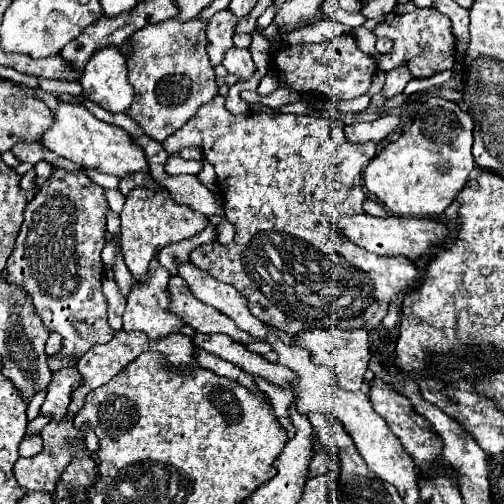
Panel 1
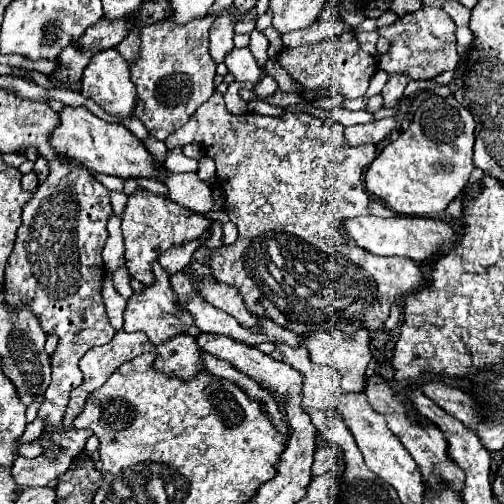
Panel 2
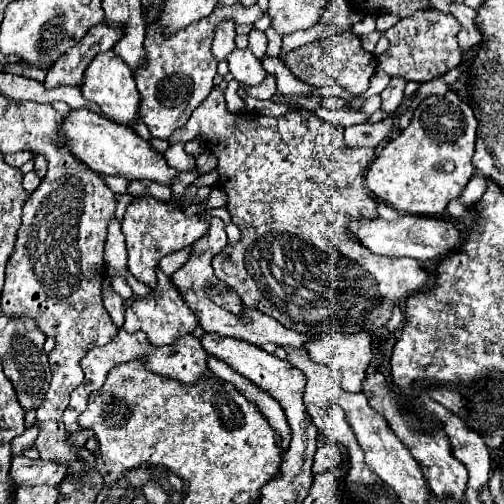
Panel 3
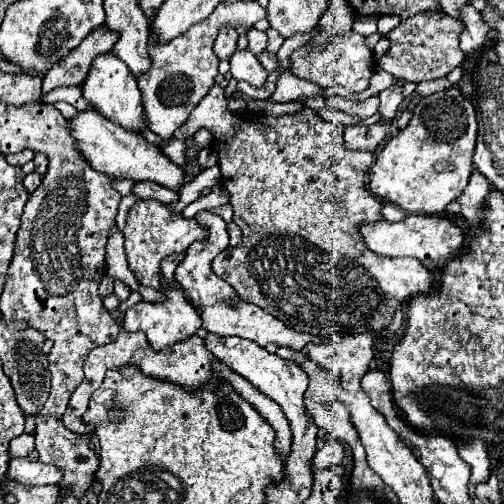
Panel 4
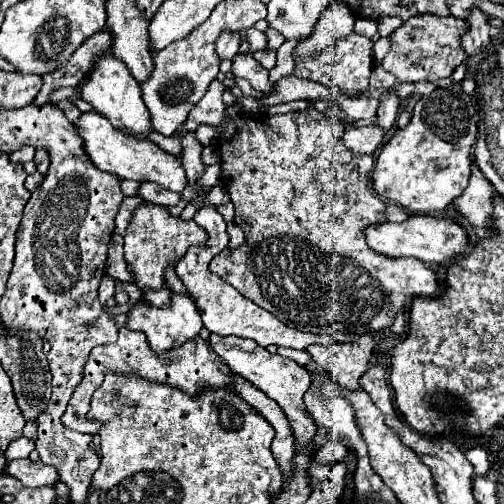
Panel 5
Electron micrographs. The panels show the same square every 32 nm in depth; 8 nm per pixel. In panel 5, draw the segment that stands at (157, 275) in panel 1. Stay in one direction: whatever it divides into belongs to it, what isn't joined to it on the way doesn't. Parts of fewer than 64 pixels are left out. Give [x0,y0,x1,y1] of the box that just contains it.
[126,294,202,354]

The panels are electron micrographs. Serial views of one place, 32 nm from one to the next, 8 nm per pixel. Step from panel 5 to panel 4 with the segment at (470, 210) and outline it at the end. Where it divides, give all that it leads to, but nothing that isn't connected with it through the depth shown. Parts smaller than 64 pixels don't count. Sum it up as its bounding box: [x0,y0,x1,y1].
[458,172,490,226]

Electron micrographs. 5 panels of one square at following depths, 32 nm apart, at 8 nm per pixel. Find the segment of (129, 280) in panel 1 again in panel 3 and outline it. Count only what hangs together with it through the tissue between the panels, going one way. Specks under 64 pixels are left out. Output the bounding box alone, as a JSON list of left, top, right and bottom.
[112,276,134,300]

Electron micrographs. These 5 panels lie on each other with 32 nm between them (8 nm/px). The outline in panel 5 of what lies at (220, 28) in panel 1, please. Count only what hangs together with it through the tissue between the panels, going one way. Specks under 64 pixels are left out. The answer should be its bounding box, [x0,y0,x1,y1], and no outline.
[216,32,240,60]

